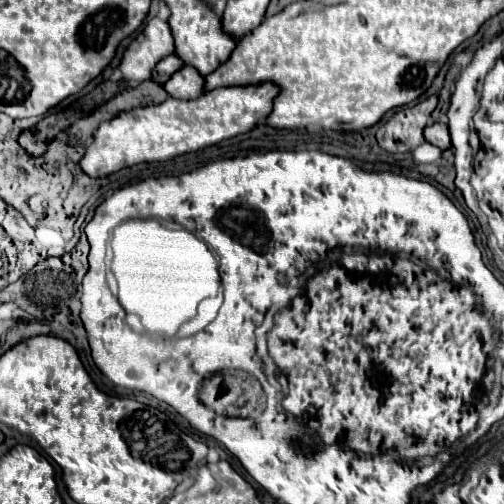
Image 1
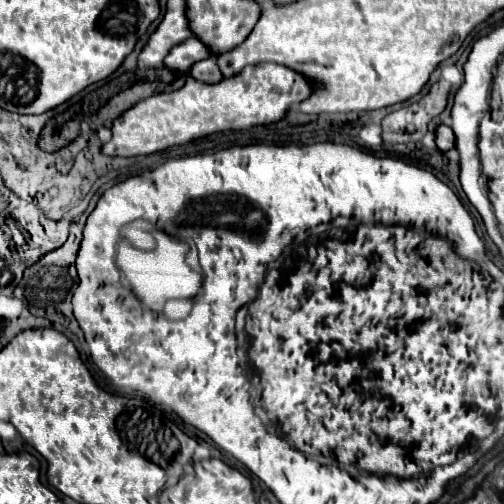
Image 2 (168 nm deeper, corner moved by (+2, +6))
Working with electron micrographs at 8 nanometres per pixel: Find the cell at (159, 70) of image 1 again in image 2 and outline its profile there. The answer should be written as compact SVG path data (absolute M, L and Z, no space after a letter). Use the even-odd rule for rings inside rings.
M192 36L186 42L172 48L172 52L166 58L166 66L172 70L178 70L178 72L188 72L196 62L206 60L210 56L212 56L210 48L202 40Z

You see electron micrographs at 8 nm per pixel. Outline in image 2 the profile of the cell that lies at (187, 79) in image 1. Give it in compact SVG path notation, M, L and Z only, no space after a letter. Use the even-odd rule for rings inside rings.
M208 58L204 62L196 62L190 70L190 74L202 82L208 82L208 84L216 84L220 82L224 76L216 64L216 58Z

